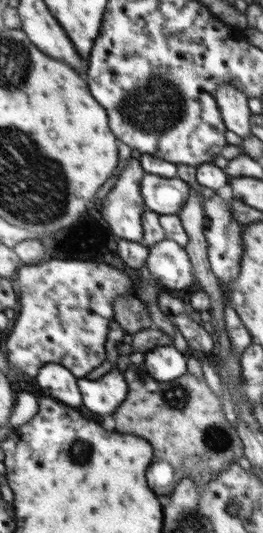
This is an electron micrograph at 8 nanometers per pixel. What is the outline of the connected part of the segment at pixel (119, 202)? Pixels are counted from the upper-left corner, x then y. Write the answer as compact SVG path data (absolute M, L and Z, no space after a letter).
M130 157L122 175L102 200L104 219L109 231L122 239L141 243L143 239L142 212L146 210L140 181L145 175L140 161Z

